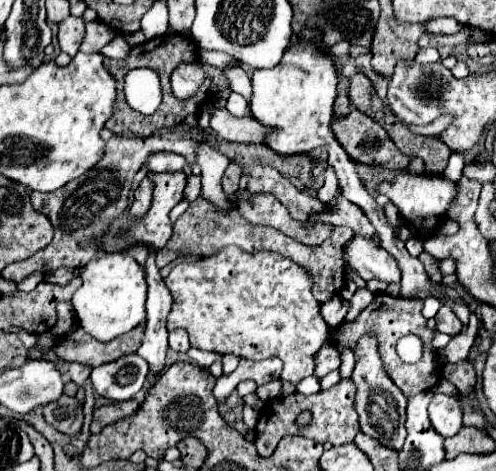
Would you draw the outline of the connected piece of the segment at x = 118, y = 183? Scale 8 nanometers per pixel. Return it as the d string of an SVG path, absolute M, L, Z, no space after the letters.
M171 131L171 133L151 135L147 139L139 139L131 135L123 135L123 137L113 135L107 141L103 159L93 169L89 169L89 173L83 173L81 177L69 181L67 185L63 185L61 189L53 193L33 191L31 195L33 207L49 217L49 221L55 227L55 237L45 249L37 251L33 257L7 265L1 275L11 281L23 281L25 277L33 273L47 273L59 267L81 269L91 259L103 257L105 249L103 245L99 245L99 241L107 233L107 227L111 225L111 221L115 221L127 209L133 177L145 165L145 161L159 151L171 151L187 157L189 163L195 163L195 141L183 133Z

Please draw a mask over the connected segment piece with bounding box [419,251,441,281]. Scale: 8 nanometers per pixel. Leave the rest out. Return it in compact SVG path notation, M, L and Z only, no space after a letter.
M423 251L423 253L419 255L419 259L421 259L421 263L425 265L425 271L429 273L429 277L433 277L433 281L441 281L441 273L439 273L437 259L431 257L427 251Z

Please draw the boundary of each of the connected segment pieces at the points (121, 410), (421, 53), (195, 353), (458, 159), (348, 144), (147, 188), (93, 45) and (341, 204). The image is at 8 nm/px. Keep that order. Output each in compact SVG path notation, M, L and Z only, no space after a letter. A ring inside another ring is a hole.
M129 399L121 403L107 403L103 407L97 407L93 415L93 423L91 423L91 433L99 433L105 425L115 423L123 417L129 417L137 407L139 407L137 399Z
M434 47L420 48L415 57L415 60L419 63L433 63L439 59L439 51Z
M191 347L189 351L187 351L187 355L189 355L189 359L191 361L195 361L199 367L203 367L203 369L209 369L215 361L221 361L221 355L217 355L217 353L207 353L207 351L199 351L199 349L195 349L195 347Z
M455 151L448 161L447 169L443 171L443 177L447 177L449 181L457 183L461 179L464 167L465 155L461 151Z
M353 107L349 109L349 113L345 117L335 117L331 121L331 131L339 139L341 147L347 151L347 155L355 161L375 163L375 165L383 165L389 169L397 169L397 167L405 169L409 165L409 161L413 159L413 155L405 155L399 151L399 147L393 143L389 133L381 125L377 125L377 121L373 121L371 117L365 117L365 113L359 113ZM365 149L371 149L371 151L365 151Z
M143 179L141 185L137 187L135 191L135 201L131 203L131 215L133 217L143 217L145 211L149 211L149 205L151 205L151 191L153 191L153 183L149 179Z
M93 21L93 23L85 24L85 37L81 43L81 51L101 51L111 39L113 39L113 31L101 23L101 21Z
M339 199L337 201L337 207L331 211L329 207L325 209L325 213L321 217L311 217L313 221L325 221L325 223L331 223L331 225L347 225L355 231L355 235L359 237L369 237L373 239L375 237L375 229L371 225L371 221L365 217L363 209L353 205L349 199Z

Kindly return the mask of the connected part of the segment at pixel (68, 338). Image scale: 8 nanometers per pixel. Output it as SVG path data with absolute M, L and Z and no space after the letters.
M139 325L137 329L131 329L129 333L115 337L109 343L101 343L93 341L89 333L77 327L73 333L59 337L53 345L53 351L65 361L79 361L91 367L99 367L103 363L111 363L123 355L133 353L141 345L143 335L145 335L145 325Z

